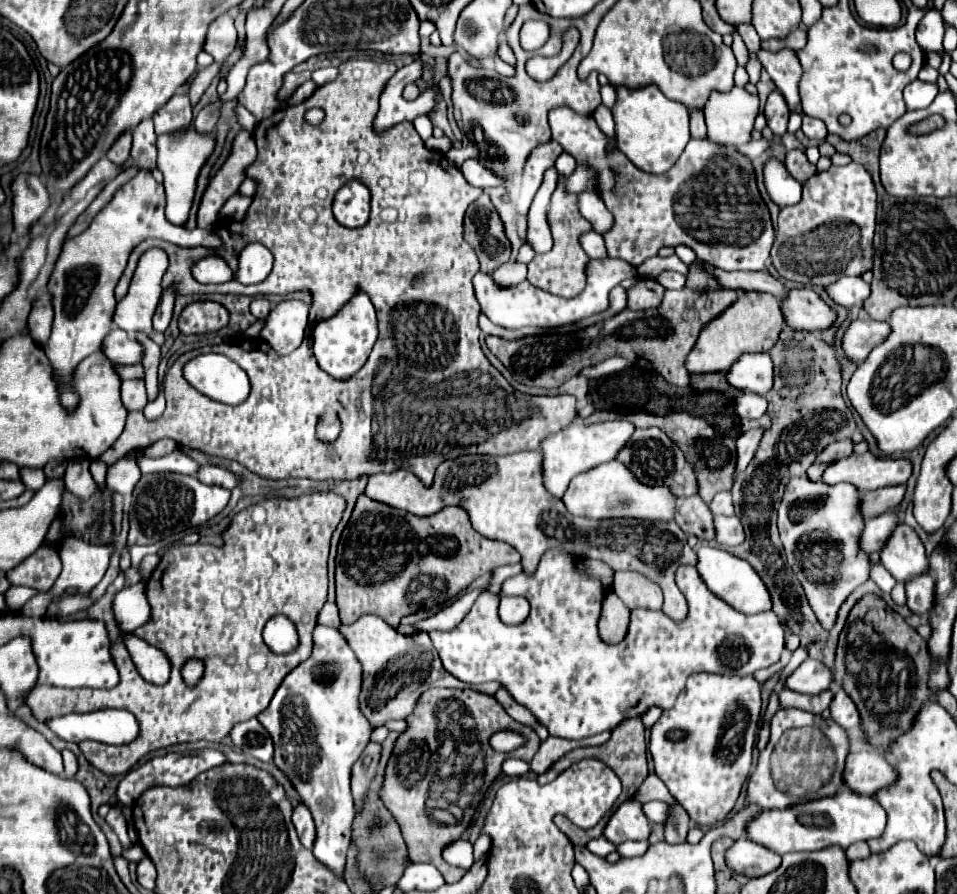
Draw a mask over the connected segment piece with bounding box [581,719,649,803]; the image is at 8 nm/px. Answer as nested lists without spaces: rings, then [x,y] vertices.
[[[625,719],[623,723],[619,723],[619,727],[615,727],[615,731],[611,733],[611,739],[607,743],[603,743],[599,747],[581,747],[581,759],[585,759],[585,757],[599,759],[615,771],[615,775],[623,783],[623,793],[621,793],[621,799],[619,799],[623,803],[627,799],[633,799],[633,795],[637,793],[637,787],[649,775],[649,771],[647,771],[647,753],[645,751],[647,751],[645,727],[641,723],[641,719]]]

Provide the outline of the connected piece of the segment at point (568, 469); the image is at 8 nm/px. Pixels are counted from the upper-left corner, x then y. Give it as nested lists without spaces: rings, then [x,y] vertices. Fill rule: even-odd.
[[[577,417],[575,423],[559,431],[559,435],[551,435],[543,441],[543,481],[547,491],[555,497],[563,497],[569,481],[601,463],[607,463],[617,457],[617,453],[625,447],[625,443],[635,433],[635,425],[629,421],[607,421],[595,425],[583,425],[583,418]]]

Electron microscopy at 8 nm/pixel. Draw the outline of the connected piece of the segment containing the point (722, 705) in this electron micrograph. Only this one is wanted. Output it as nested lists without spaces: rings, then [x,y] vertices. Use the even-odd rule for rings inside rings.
[[[699,673],[687,679],[675,707],[663,711],[661,719],[651,727],[649,751],[655,773],[699,825],[721,823],[733,809],[749,775],[759,715],[761,685],[755,677]],[[709,717],[713,717],[713,729]],[[667,729],[691,729],[691,733],[683,741],[671,743],[665,739]]]

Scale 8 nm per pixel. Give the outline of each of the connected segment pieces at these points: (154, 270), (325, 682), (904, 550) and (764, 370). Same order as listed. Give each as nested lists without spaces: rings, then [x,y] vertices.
[[[149,249],[143,253],[143,257],[139,259],[139,265],[137,265],[137,271],[133,275],[133,281],[131,281],[131,287],[129,287],[129,293],[117,303],[117,311],[115,311],[115,325],[121,327],[123,331],[127,333],[133,333],[133,331],[145,331],[157,345],[163,345],[165,343],[165,335],[163,333],[151,333],[151,317],[153,317],[153,311],[155,307],[159,305],[159,299],[161,299],[161,275],[167,271],[167,255],[163,249]]]
[[[317,625],[311,657],[283,679],[269,707],[257,715],[273,739],[275,767],[289,777],[303,805],[315,819],[317,839],[313,855],[337,877],[343,877],[355,819],[351,767],[369,743],[373,731],[359,709],[361,683],[363,669],[347,639],[333,627]]]
[[[901,523],[891,539],[881,551],[883,567],[897,579],[897,583],[907,583],[923,573],[929,573],[929,559],[919,535]]]
[[[767,353],[743,355],[727,373],[727,381],[741,391],[765,395],[773,387],[773,361]]]

